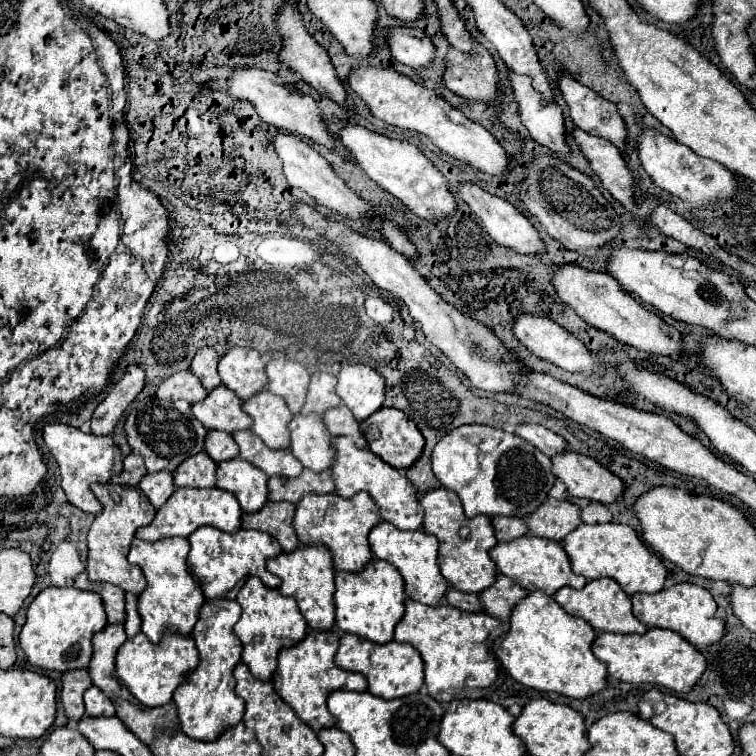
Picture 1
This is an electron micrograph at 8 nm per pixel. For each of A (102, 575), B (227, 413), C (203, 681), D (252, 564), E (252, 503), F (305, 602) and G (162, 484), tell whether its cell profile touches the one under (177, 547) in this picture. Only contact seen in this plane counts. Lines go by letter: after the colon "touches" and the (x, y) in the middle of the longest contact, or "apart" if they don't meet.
A: touches (138, 567)
B: apart
C: touches (197, 617)
D: touches (190, 570)
E: apart
F: apart
G: apart

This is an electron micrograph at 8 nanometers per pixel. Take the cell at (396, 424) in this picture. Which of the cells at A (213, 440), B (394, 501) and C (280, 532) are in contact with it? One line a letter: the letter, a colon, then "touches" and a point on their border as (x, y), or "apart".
A: apart
B: touches (383, 460)
C: apart

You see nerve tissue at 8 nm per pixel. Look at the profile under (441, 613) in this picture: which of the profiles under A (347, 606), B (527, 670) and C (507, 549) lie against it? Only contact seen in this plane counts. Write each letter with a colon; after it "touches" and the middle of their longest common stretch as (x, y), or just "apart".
A: touches (400, 620)
B: touches (492, 644)
C: apart

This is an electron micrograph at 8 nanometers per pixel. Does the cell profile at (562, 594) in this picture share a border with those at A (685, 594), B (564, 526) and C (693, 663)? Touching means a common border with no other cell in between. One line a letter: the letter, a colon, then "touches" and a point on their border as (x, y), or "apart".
A: touches (635, 615)
B: apart
C: touches (621, 633)

